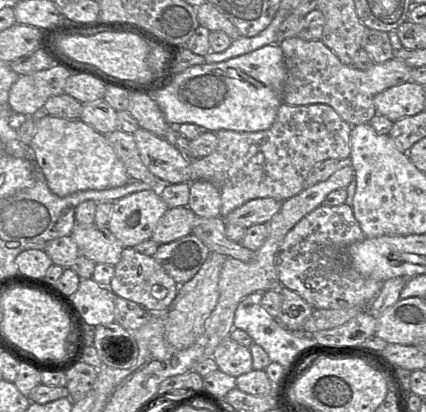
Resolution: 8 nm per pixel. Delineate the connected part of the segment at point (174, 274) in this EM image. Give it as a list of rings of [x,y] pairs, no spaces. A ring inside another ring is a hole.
[[[189,234],[160,245],[153,258],[180,286],[194,277],[209,254],[206,245],[193,234]]]

